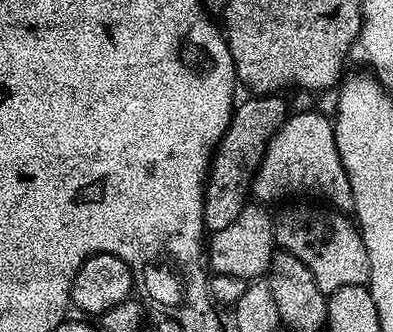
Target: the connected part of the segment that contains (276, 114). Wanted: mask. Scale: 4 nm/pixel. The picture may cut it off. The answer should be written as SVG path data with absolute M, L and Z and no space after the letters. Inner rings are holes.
M248 96L244 103L237 105L228 121L226 132L220 138L212 155L212 164L208 167L208 177L204 184L204 225L209 231L215 232L227 228L238 220L238 212L242 212L250 202L252 180L256 169L260 166L262 156L270 144L270 140L280 130L280 126L290 117L290 106L280 96Z

